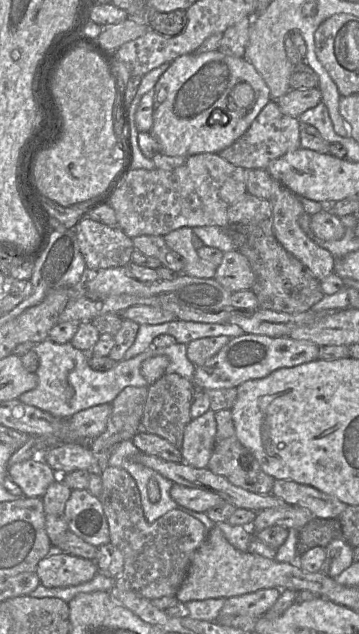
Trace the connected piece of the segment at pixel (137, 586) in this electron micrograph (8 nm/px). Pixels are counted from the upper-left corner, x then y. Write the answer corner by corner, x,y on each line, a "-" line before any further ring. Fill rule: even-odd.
107,466
100,475
102,491
98,498
109,524
110,542
124,556
124,568
116,579
116,588
132,591
149,600
176,596
192,555
206,540
209,530
201,521
179,509
170,510
154,522
148,522
136,482
126,470

